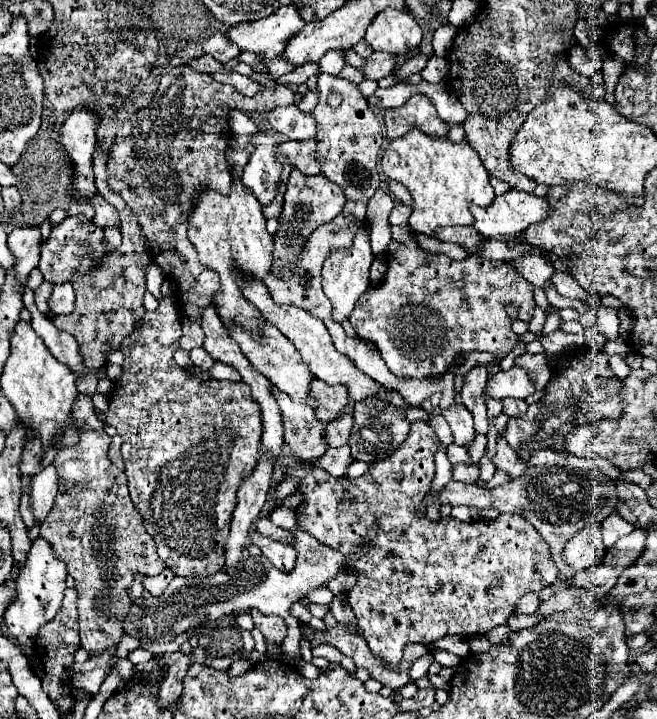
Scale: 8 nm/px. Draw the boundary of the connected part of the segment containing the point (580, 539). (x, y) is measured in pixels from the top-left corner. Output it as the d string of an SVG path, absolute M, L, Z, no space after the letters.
M595 523L591 527L583 527L577 531L563 549L563 561L571 565L575 571L581 571L585 567L591 567L601 561L605 553L603 537L601 537L601 523Z

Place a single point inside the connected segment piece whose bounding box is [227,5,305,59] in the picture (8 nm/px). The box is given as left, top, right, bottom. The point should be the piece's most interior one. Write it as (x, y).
(268, 35)

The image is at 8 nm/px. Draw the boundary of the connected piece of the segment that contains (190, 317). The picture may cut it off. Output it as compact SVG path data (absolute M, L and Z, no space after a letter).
M179 65L179 67L171 69L169 73L165 73L165 75L159 79L157 93L153 95L153 99L149 101L149 105L141 107L141 105L139 105L139 97L133 97L133 99L137 99L137 103L131 103L131 97L127 97L127 99L125 99L125 105L121 107L121 111L115 111L109 119L101 119L99 129L97 129L97 141L105 141L105 149L107 149L107 155L109 155L109 159L107 159L107 185L109 185L109 187L129 205L129 209L137 215L139 227L141 227L141 231L145 233L145 237L147 237L147 241L149 241L149 251L151 251L153 261L165 271L167 279L169 279L169 281L175 281L177 287L181 289L181 291L175 293L175 303L177 303L177 307L179 307L179 311L181 311L181 319L183 319L183 321L181 321L181 325L183 325L183 337L179 339L179 345L181 345L181 349L191 351L191 349L195 349L195 347L203 347L205 333L203 333L203 327L201 327L201 313L203 313L203 309L213 307L213 295L221 289L221 283L219 283L219 277L215 277L215 273L213 273L209 267L205 267L205 265L199 263L199 259L197 259L197 249L195 249L193 243L189 243L189 239L187 239L189 203L193 201L193 195L195 195L197 187L213 187L215 191L221 191L221 193L225 193L225 195L227 195L229 189L231 189L231 171L229 171L227 159L225 159L225 149L227 149L227 143L229 143L229 137L231 137L231 129L229 129L229 123L227 123L229 111L231 111L231 109L239 109L239 111L243 111L243 113L271 111L273 107L283 107L283 105L295 103L295 93L293 93L291 89L285 89L285 87L279 87L279 89L267 89L267 87L265 87L265 89L263 89L261 93L257 93L255 97L243 97L243 95L237 93L231 85L223 85L223 83L215 81L215 79L213 79L211 75L207 75L207 73L197 73L197 71L189 69L187 65Z

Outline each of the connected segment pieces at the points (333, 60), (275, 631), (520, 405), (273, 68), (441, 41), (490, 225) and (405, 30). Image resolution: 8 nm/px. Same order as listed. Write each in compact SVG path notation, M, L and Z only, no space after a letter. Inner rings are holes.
M329 51L329 55L323 55L319 61L321 73L339 75L343 67L345 67L345 51Z
M253 609L249 613L251 613L253 621L255 621L255 627L265 635L267 641L271 641L275 645L283 643L283 639L287 637L287 625L285 625L285 621L281 617L277 617L277 615L263 615L257 609Z
M503 399L503 413L505 415L523 415L527 411L525 399Z
M277 59L277 61L269 63L269 71L271 71L273 79L279 79L281 75L285 75L285 73L289 73L289 71L293 71L293 69L295 69L295 67L289 65L289 63L285 63L283 59Z
M451 23L441 25L441 27L435 31L435 35L433 35L433 49L435 49L435 55L439 55L439 57L445 57L445 55L447 55L449 47L451 47L451 43L453 43L455 33L457 33L457 27L451 25Z
M511 189L501 197L495 197L491 205L479 207L471 203L475 217L473 227L485 239L503 239L521 235L529 225L539 223L547 217L547 201L531 193Z
M385 9L377 13L373 23L367 27L365 41L375 51L393 51L393 55L403 55L421 43L421 27L407 11Z

